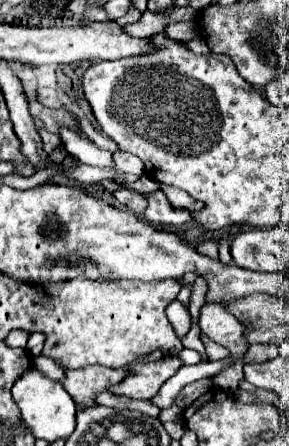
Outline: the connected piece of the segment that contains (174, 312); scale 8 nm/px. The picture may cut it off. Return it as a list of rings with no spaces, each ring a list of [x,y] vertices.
[[[172,301],[166,307],[166,315],[178,337],[184,337],[190,331],[190,313],[180,301]]]

